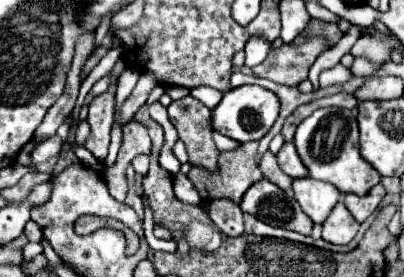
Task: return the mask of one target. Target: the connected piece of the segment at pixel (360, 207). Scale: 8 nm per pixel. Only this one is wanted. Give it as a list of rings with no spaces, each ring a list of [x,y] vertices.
[[[377,184],[365,196],[343,194],[343,204],[351,210],[351,214],[355,216],[357,222],[365,222],[375,212],[375,208],[383,200],[383,196],[385,196],[385,188],[381,184]]]

